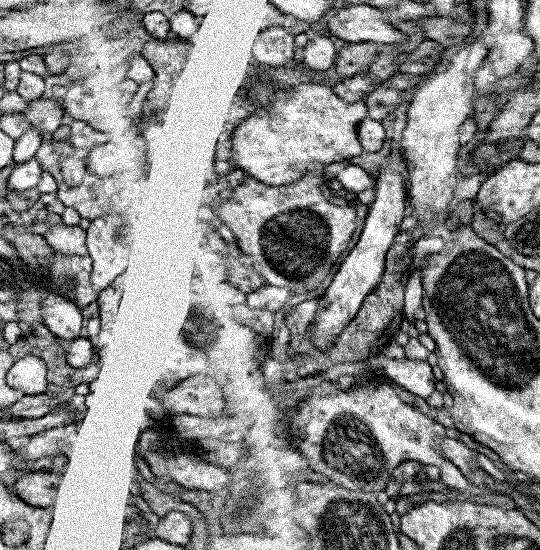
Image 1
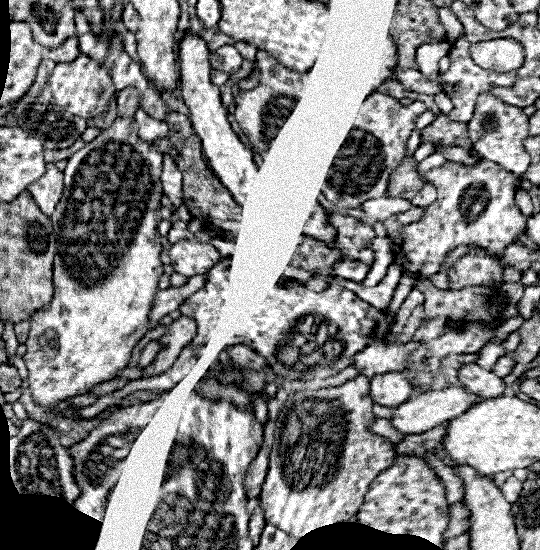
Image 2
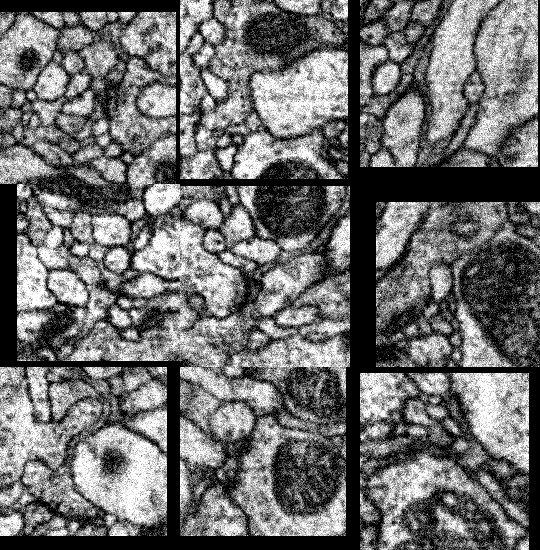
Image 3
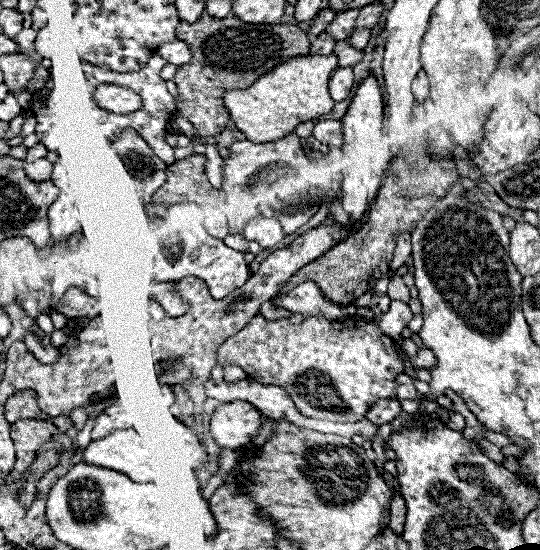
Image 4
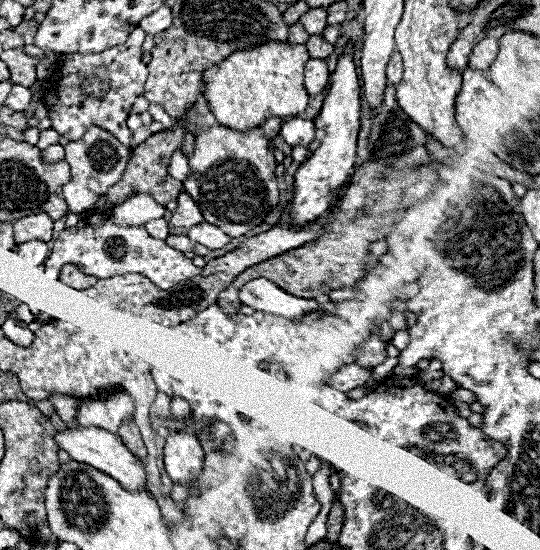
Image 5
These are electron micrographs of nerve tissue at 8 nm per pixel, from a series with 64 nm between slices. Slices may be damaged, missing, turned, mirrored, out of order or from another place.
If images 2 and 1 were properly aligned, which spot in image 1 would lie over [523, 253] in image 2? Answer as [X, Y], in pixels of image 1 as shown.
[89, 369]

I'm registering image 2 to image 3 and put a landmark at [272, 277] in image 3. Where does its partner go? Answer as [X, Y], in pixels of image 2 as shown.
[365, 233]

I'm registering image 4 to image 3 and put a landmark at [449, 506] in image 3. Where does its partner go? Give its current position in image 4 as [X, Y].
[462, 477]

